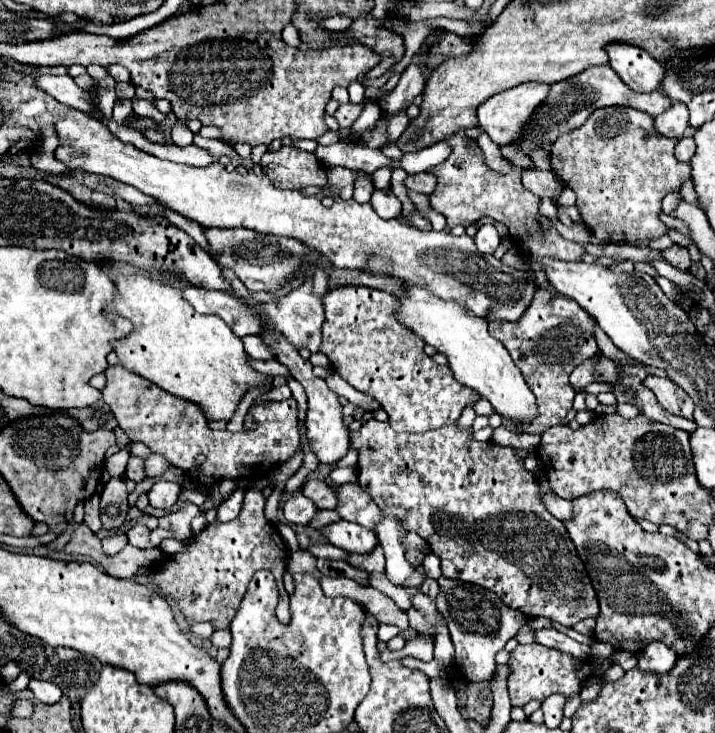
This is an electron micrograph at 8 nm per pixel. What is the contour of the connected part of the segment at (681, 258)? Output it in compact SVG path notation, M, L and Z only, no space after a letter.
M672 244L670 248L662 250L660 254L662 254L662 258L664 258L670 266L674 266L674 268L678 268L678 270L684 270L684 272L686 272L686 270L690 268L690 264L692 264L688 250L686 250L684 246L678 246L678 244Z

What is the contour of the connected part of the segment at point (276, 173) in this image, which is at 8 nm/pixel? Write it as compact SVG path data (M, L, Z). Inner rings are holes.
M282 146L276 152L268 150L260 160L260 168L272 184L282 190L302 190L326 184L326 166L320 164L314 154L294 146Z

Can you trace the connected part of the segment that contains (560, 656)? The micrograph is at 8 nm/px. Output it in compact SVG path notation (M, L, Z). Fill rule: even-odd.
M538 642L526 644L526 646L516 646L516 650L510 654L510 660L506 664L510 668L508 676L508 692L512 706L524 706L530 700L540 700L544 702L550 694L562 694L566 698L572 698L580 694L586 678L588 678L588 662L586 660L576 660L574 656L568 656L566 652L546 648Z

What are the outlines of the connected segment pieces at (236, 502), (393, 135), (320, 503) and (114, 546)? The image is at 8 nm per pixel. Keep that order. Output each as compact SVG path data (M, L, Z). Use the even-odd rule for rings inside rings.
M236 490L228 500L224 500L224 502L218 506L216 520L220 520L220 522L230 522L230 520L234 520L234 518L240 514L242 498L244 498L244 492L242 492L242 490Z
M400 112L400 114L396 114L390 122L388 122L388 134L390 134L390 140L392 142L396 142L398 138L400 138L400 134L406 130L406 126L408 126L408 116L406 116L406 112Z
M308 480L302 484L302 494L308 496L316 508L320 510L334 510L336 508L336 492L332 488L328 488L322 480Z
M118 534L118 536L112 536L112 538L104 538L102 540L102 546L104 546L104 552L108 554L108 556L114 556L114 554L118 554L124 546L128 544L128 538L126 538L126 534Z

